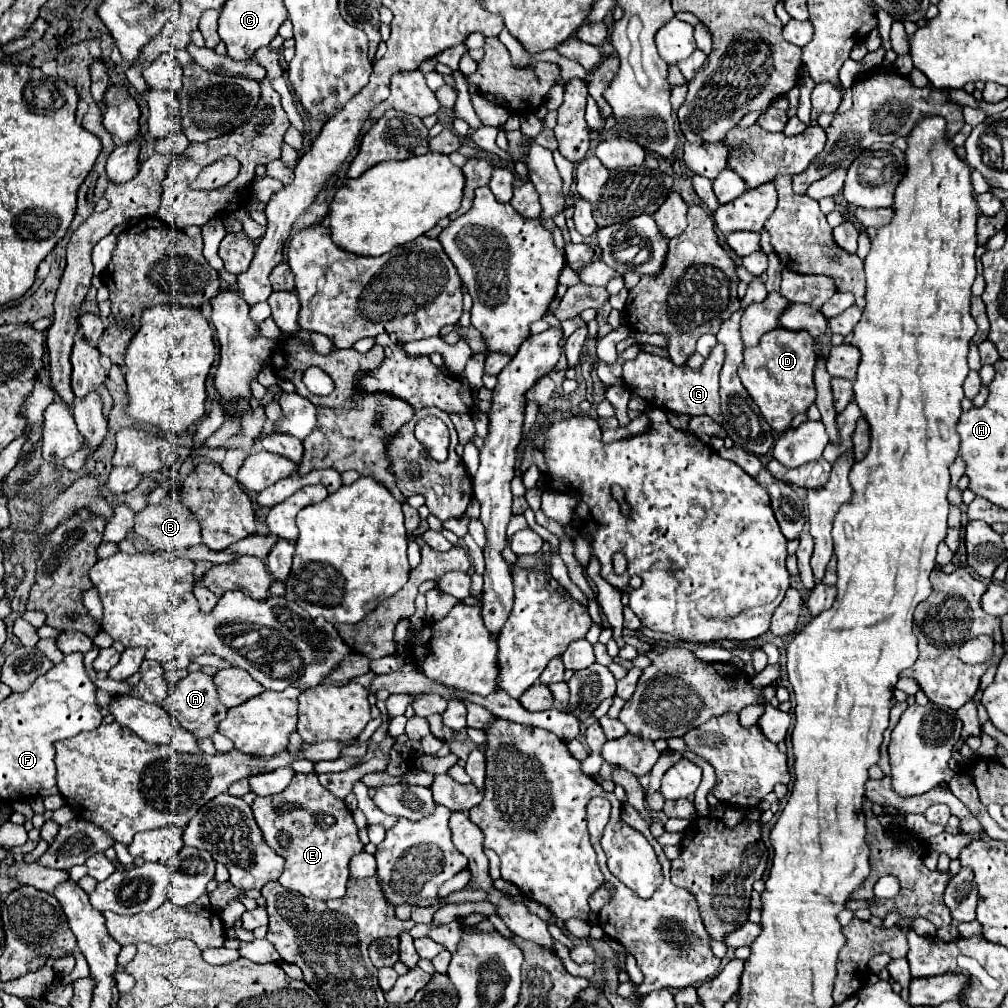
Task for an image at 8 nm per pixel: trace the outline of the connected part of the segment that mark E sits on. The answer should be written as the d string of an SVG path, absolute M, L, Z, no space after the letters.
M295 773L289 787L277 795L257 797L253 803L255 821L265 837L265 843L285 857L285 871L279 883L291 891L299 891L311 899L341 899L347 889L349 861L341 867L341 847L351 851L351 857L363 851L357 837L357 825L345 801L325 791L317 783L317 775Z

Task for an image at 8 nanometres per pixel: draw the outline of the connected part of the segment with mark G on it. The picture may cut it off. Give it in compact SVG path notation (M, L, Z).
M721 343L715 345L711 355L705 359L703 367L693 371L687 365L677 367L667 359L661 359L651 353L639 353L635 359L623 363L623 381L631 393L647 399L659 409L685 413L685 415L709 415L713 421L721 423L719 411L719 371L723 367L725 347Z

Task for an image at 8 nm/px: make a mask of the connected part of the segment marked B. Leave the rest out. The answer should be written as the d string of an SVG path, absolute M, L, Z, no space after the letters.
M161 501L159 505L147 505L135 515L137 535L149 541L147 551L177 551L181 547L201 543L199 519L183 503Z

